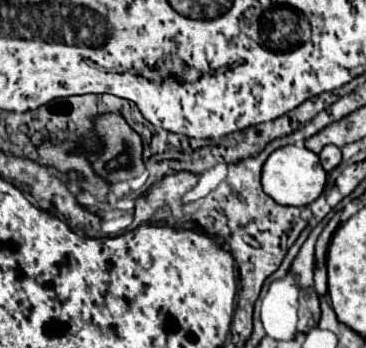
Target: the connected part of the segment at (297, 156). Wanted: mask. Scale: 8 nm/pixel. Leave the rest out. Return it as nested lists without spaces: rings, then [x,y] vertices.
[[[285,146],[275,150],[263,166],[263,192],[281,206],[309,206],[315,202],[327,182],[327,174],[319,162],[319,156],[305,146]]]

